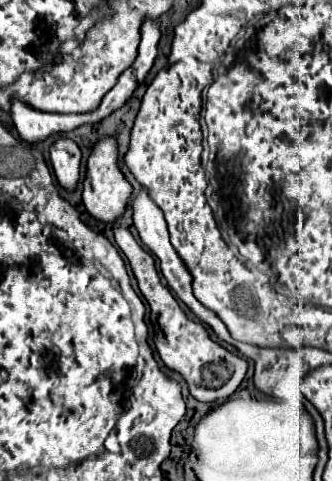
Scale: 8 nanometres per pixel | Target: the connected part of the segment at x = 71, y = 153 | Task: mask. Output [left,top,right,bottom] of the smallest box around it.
[50,138,82,192]

